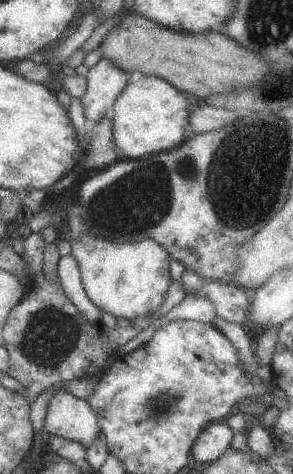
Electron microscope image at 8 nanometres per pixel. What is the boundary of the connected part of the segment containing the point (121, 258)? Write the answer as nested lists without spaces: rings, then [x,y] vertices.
[[[88,232],[70,239],[69,243],[80,269],[84,291],[102,311],[131,320],[152,315],[164,303],[172,281],[168,269],[170,255],[162,245],[152,240],[118,245]]]

